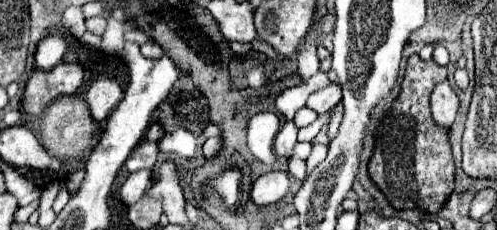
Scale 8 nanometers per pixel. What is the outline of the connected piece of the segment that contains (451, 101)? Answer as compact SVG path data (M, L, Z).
M441 82L435 86L435 92L431 96L431 112L433 112L433 120L443 126L443 128L451 128L455 116L457 116L457 108L459 108L459 100L457 94L453 92L453 88L449 86L449 82Z

